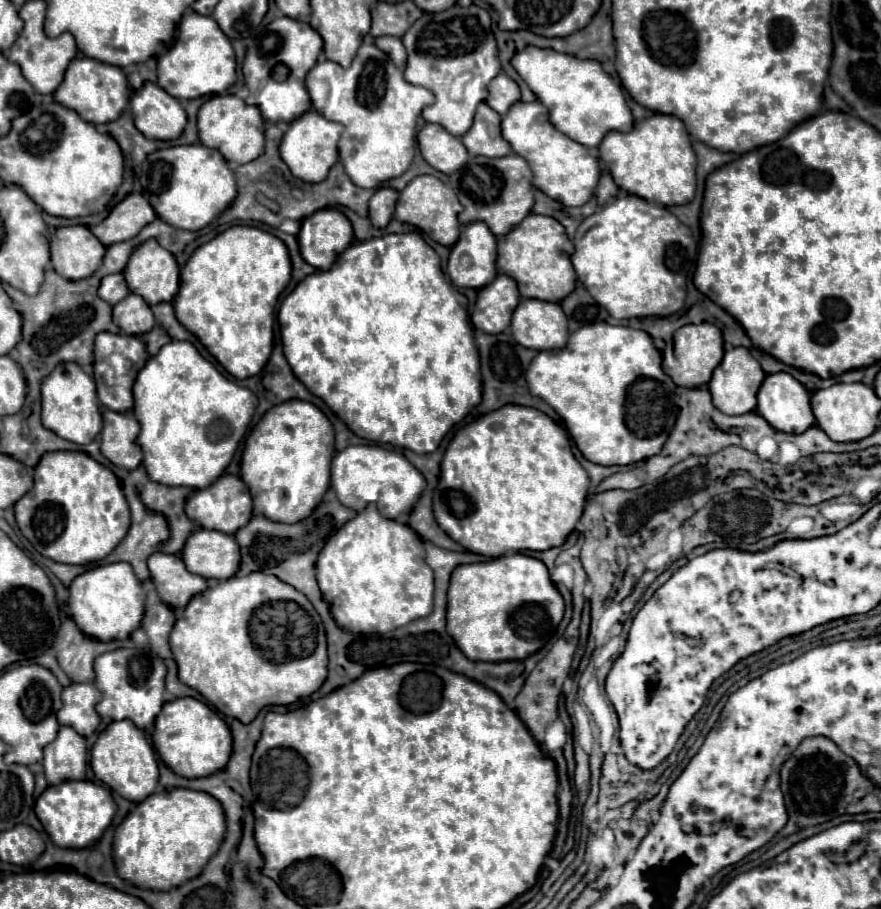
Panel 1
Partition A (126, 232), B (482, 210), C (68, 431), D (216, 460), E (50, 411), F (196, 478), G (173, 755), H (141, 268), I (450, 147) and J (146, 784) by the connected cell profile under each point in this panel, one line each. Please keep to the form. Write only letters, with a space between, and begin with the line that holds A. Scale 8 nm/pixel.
A
B
C E
D F
G
H
I
J

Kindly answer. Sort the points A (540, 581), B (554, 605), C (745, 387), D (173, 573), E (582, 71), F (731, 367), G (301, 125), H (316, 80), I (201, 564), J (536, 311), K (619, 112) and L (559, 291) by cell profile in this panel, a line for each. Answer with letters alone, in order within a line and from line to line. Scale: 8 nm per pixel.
A B
C F
D
E K
G
H
I
J
L

